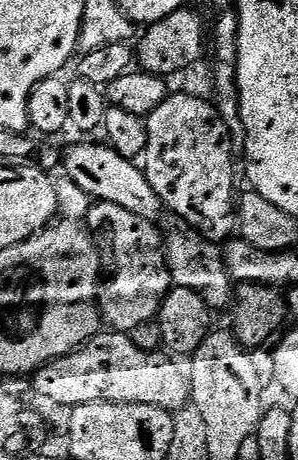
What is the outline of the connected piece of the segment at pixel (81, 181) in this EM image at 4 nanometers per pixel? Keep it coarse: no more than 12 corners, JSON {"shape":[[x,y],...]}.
{"shape":[[108,144],[77,145],[63,169],[94,202],[160,222],[140,164]]}

